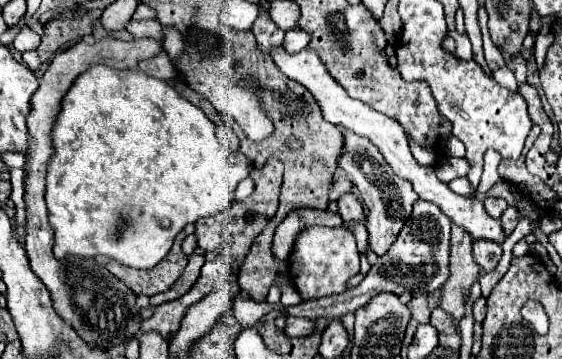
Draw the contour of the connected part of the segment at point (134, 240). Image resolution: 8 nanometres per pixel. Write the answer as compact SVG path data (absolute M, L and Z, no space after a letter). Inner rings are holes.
M95 65L93 69L85 71L81 77L77 77L75 85L67 91L67 95L63 97L63 109L57 117L57 127L53 127L53 147L55 147L55 155L51 157L49 169L47 169L45 201L47 201L47 211L49 211L49 223L55 231L55 247L53 247L55 257L65 259L67 255L77 255L77 257L105 255L109 259L115 259L117 263L123 263L125 267L135 267L135 269L153 269L169 253L175 235L187 223L195 223L201 217L209 217L209 215L215 215L217 211L225 209L233 201L233 193L235 193L237 183L241 179L245 179L251 171L251 163L243 155L235 157L235 153L240 152L231 151L224 143L217 140L215 125L207 119L207 115L199 107L189 103L185 97L181 97L171 83L167 83L163 79L157 79L153 75L147 75L143 71L115 69L115 67L109 67L109 65ZM217 161L233 161L233 173L231 173L231 169L223 171L223 167Z

